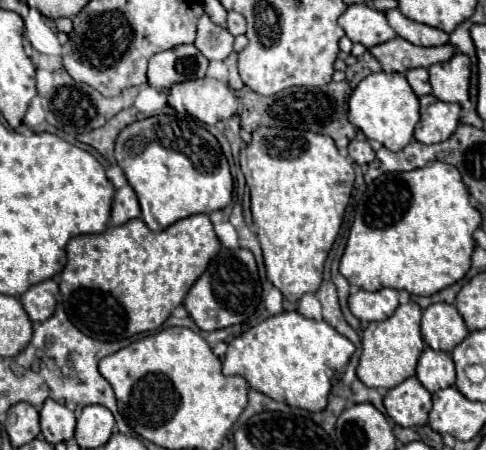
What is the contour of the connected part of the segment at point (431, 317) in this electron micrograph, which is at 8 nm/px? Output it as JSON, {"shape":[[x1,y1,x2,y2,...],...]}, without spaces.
{"shape":[[434,303,422,313,422,339,434,351,450,353,468,335,466,323,450,303]]}

